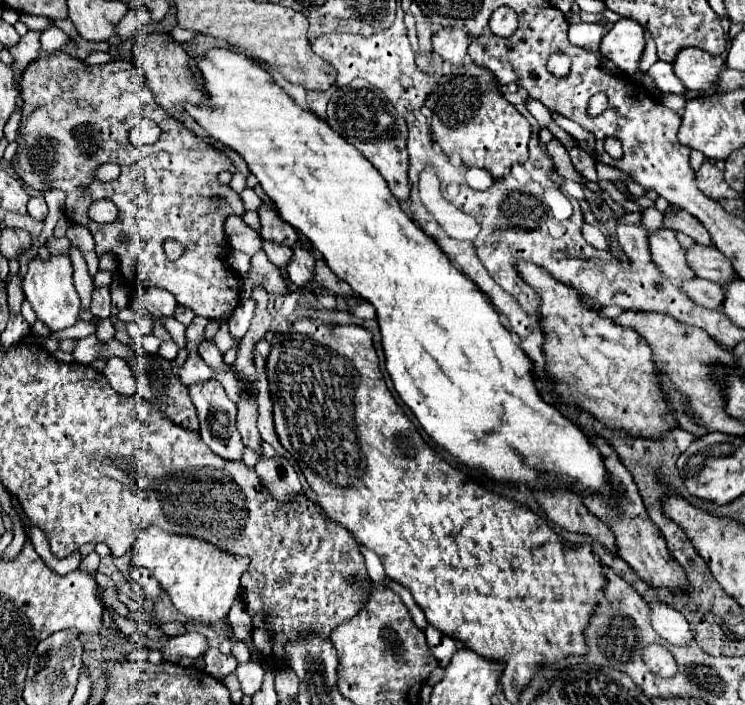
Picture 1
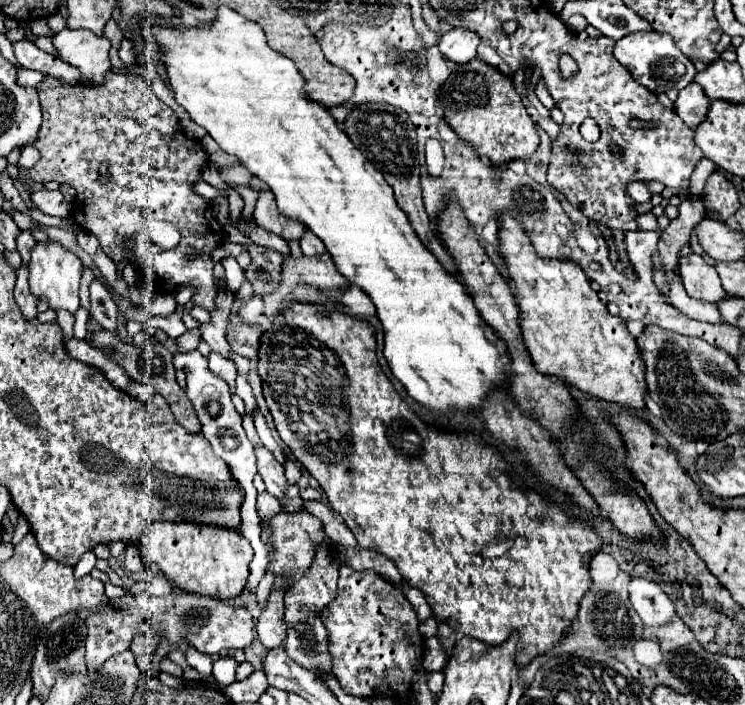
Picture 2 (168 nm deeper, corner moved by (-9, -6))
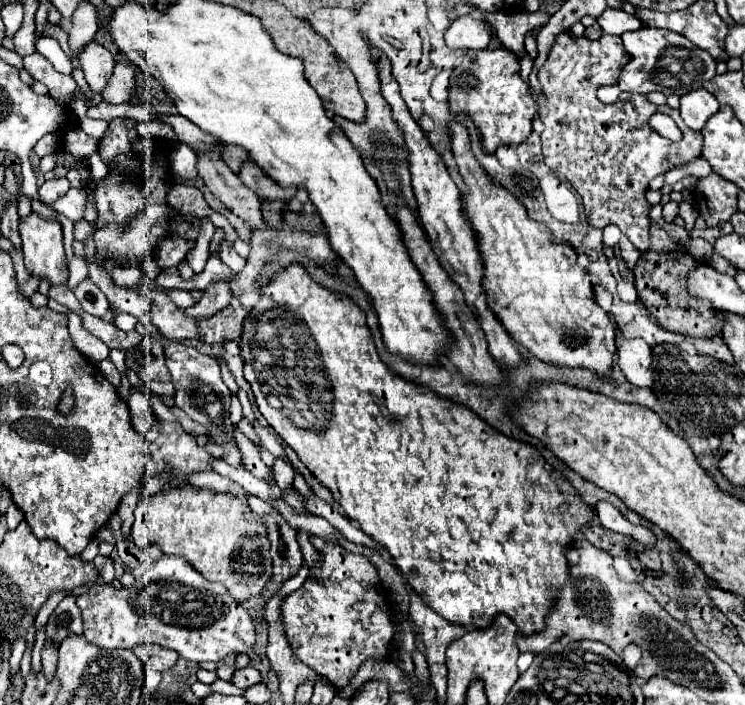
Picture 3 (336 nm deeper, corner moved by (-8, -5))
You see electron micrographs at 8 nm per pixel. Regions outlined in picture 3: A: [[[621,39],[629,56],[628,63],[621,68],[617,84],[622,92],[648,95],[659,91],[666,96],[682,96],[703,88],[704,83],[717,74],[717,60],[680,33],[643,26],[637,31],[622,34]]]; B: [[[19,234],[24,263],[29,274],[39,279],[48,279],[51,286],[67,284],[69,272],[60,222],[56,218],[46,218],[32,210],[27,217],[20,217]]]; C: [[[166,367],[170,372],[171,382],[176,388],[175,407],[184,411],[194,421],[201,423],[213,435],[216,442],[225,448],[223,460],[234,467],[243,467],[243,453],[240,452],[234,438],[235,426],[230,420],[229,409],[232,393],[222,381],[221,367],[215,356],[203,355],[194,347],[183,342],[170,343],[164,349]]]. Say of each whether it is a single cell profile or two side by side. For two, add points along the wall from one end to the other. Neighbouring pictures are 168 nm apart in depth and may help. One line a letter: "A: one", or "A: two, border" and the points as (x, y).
A: one
B: one
C: one

